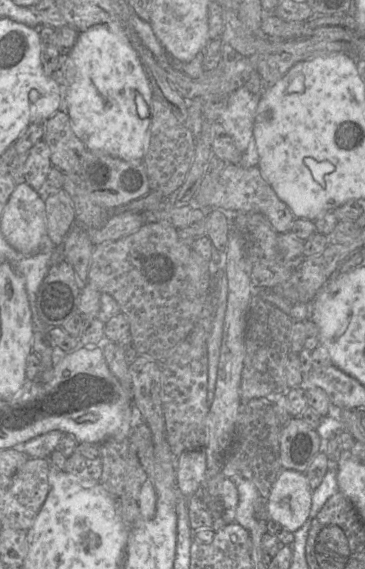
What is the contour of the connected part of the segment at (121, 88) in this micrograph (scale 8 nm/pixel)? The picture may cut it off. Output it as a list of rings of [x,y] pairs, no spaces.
[[[107,25],[80,31],[69,53],[75,76],[65,90],[67,114],[72,127],[87,150],[102,152],[122,160],[143,160],[149,144],[153,91],[138,51],[127,35],[118,35]]]

